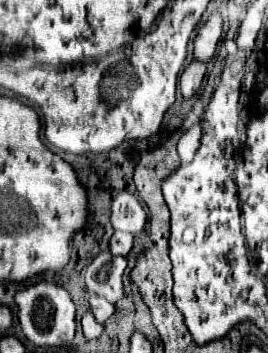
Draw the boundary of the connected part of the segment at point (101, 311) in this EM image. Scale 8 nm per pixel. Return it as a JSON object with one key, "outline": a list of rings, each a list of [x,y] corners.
{"outline":[[[91,296],[89,304],[91,304],[91,312],[93,312],[93,316],[99,324],[103,324],[115,312],[115,306],[111,302],[107,302],[105,298],[101,298],[101,296]]]}

